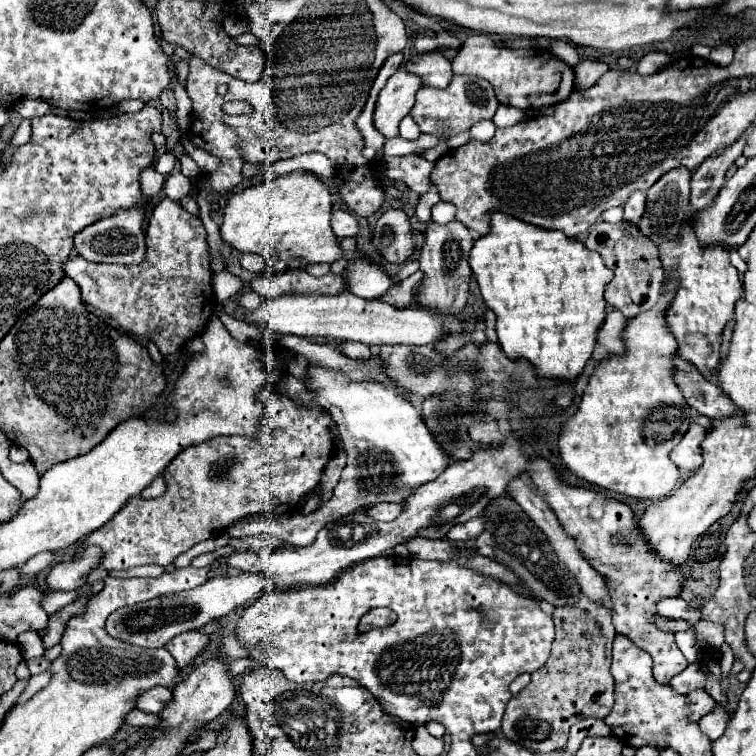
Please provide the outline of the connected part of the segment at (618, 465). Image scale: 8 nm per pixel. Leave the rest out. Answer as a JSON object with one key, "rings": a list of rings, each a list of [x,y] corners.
{"rings":[[[676,279],[664,287],[652,311],[628,321],[624,355],[600,359],[574,415],[560,431],[560,457],[576,477],[636,499],[660,499],[672,493],[680,473],[668,453],[690,427],[692,409],[674,381],[678,343],[664,323],[672,291]]]}

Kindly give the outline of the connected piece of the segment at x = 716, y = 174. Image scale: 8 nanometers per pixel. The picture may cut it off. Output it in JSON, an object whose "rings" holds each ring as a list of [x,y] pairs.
{"rings":[[[748,127],[748,131],[734,145],[730,145],[722,155],[706,159],[692,173],[692,181],[690,181],[690,187],[692,187],[690,205],[694,209],[704,209],[704,207],[712,205],[712,199],[716,197],[720,187],[724,185],[726,169],[736,161],[736,157],[742,155],[742,149],[744,149],[744,143],[746,143],[746,135],[750,133],[750,129],[752,127]]]}

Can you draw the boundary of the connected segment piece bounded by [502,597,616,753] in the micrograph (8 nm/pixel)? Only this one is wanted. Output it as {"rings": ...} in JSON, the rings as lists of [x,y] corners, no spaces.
{"rings":[[[580,597],[574,607],[554,609],[556,639],[544,667],[532,673],[532,681],[508,701],[502,735],[534,753],[558,751],[568,741],[568,731],[584,717],[604,719],[614,703],[614,679],[610,675],[612,641],[616,637],[610,607]]]}

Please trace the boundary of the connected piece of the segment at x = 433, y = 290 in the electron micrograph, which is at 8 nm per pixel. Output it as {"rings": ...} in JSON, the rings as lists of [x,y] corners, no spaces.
{"rings":[[[430,221],[424,237],[426,241],[418,257],[424,279],[416,291],[416,301],[418,305],[430,307],[434,311],[448,311],[448,315],[460,315],[466,307],[468,283],[472,277],[472,269],[468,267],[468,251],[474,243],[472,235],[460,221],[452,221],[448,225],[438,225]]]}

